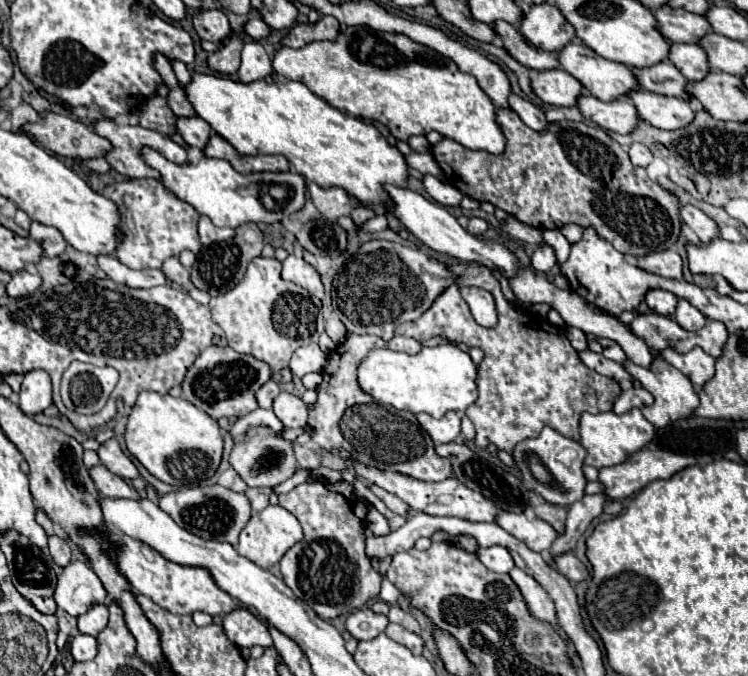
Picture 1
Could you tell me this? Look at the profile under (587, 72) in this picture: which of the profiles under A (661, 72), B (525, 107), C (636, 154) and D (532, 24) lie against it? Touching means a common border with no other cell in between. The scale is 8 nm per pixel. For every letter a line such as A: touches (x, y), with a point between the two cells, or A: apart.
A: touches (635, 79)
B: apart
C: apart
D: touches (564, 45)

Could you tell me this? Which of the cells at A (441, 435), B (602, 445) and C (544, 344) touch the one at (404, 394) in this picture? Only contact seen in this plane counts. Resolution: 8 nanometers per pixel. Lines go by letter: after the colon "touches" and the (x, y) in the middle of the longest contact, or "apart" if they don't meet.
A: touches (441, 416)
B: apart
C: touches (476, 388)

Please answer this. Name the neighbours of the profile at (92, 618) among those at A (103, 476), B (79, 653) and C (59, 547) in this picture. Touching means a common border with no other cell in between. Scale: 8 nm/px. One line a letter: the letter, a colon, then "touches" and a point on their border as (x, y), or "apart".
A: apart
B: touches (87, 634)
C: apart

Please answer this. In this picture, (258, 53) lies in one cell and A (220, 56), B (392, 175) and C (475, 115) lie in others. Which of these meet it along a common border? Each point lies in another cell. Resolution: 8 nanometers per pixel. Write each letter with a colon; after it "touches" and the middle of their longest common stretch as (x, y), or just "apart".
A: touches (240, 57)
B: touches (251, 82)
C: touches (271, 64)

